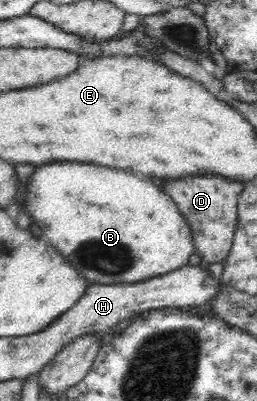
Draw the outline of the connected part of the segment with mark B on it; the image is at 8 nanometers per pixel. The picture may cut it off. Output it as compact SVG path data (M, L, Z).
M56 162L38 166L20 194L31 220L42 230L50 228L50 244L78 268L88 284L134 284L164 276L188 265L194 254L194 237L177 204L150 180L138 180L130 172L80 162Z

